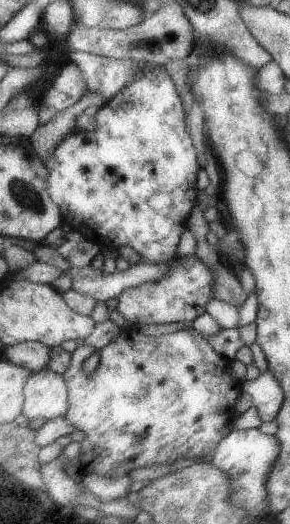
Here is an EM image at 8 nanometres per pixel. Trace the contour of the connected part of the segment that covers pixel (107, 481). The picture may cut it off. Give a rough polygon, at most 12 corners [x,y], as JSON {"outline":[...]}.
{"outline":[[83,471],[81,485],[103,502],[126,498],[129,476],[102,478]]}

